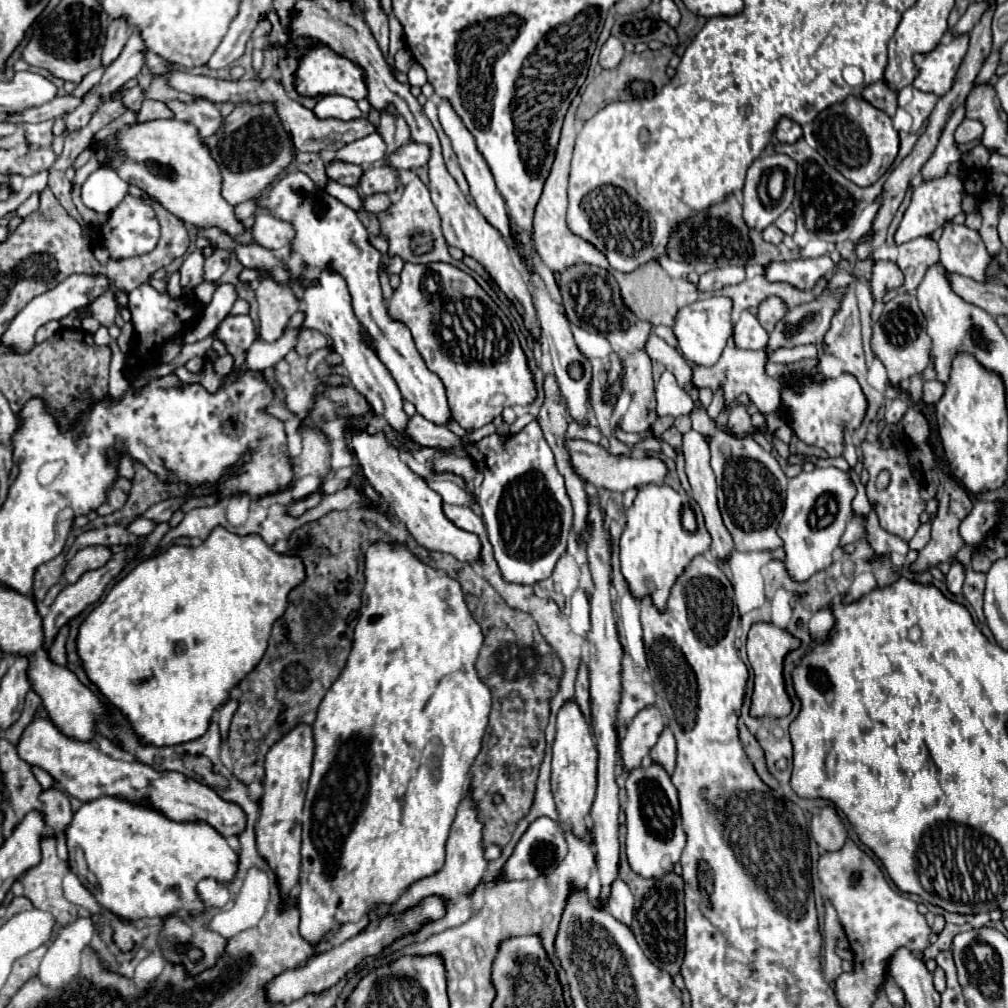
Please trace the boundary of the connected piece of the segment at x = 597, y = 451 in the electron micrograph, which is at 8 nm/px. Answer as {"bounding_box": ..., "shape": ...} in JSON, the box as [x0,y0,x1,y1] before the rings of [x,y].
{"bounding_box":[567,439,667,493],"shape":[[[567,439],[567,449],[571,449],[571,465],[575,465],[575,473],[579,473],[579,477],[583,477],[587,485],[605,487],[605,489],[623,493],[637,485],[661,483],[663,477],[667,475],[663,461],[655,457],[639,457],[639,459],[637,457],[613,457],[601,445],[593,445],[583,439]]]}

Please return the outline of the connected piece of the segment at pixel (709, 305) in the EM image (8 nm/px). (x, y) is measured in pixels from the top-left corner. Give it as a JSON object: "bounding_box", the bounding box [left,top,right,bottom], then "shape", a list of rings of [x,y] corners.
{"bounding_box":[673,297,733,367],"shape":[[[709,297],[691,303],[689,307],[679,309],[675,315],[675,325],[673,333],[679,341],[679,351],[683,351],[683,357],[693,361],[695,365],[705,365],[711,367],[719,361],[729,335],[733,333],[733,323],[729,321],[729,311],[731,311],[731,299],[729,297]]]}

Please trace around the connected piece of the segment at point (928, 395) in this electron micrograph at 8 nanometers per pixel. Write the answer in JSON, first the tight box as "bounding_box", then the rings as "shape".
{"bounding_box":[923,381,945,405],"shape":[[[925,381],[923,391],[925,391],[925,403],[927,405],[937,405],[939,397],[943,397],[945,385],[941,381]]]}

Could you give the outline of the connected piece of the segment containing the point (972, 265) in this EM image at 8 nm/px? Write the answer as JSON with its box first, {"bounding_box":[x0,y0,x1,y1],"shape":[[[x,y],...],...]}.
{"bounding_box":[939,223,991,283],"shape":[[[945,223],[945,231],[939,239],[941,249],[941,265],[949,273],[959,273],[971,277],[979,283],[989,281],[987,269],[991,263],[991,255],[985,249],[981,235],[965,225]]]}

